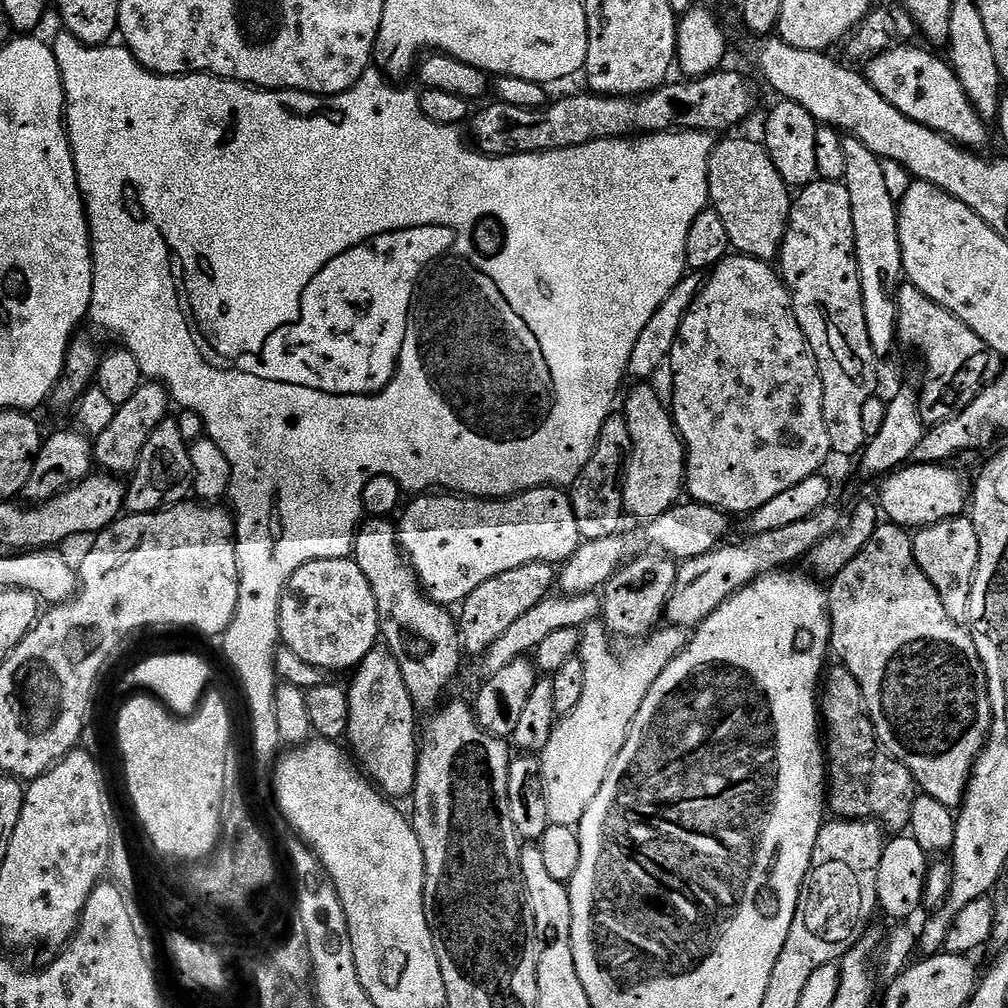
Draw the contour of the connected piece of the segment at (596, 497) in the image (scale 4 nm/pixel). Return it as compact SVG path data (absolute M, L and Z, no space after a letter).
M613 411L598 434L598 442L590 454L590 462L582 466L582 474L578 474L578 478L570 486L574 518L578 518L578 530L584 540L610 538L625 527L624 474L628 470L631 453L630 426L623 411Z

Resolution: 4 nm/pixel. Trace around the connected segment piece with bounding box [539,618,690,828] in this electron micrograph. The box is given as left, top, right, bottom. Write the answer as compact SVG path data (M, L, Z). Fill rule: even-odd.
M597 618L584 625L578 653L586 670L582 698L576 709L557 723L550 734L550 742L546 742L544 751L539 753L546 786L546 810L551 823L567 828L579 825L582 814L586 814L586 806L590 806L594 794L602 790L602 782L618 758L649 690L668 672L669 662L686 647L689 639L685 629L664 626L636 646L641 648L620 657L612 649L613 641L603 619Z

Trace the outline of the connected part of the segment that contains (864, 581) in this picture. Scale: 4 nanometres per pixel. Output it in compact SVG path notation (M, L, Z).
M881 523L874 538L870 538L870 542L866 542L866 546L860 551L858 558L854 558L854 562L850 562L850 566L846 566L846 570L831 577L827 594L828 613L832 616L831 651L834 656L840 659L837 661L842 667L858 682L858 686L862 690L864 708L872 720L876 739L881 749L887 752L892 759L897 760L911 774L912 779L916 781L917 789L923 795L938 798L938 802L942 802L942 806L947 808L959 809L964 802L964 792L968 788L968 780L972 777L972 768L976 765L976 759L980 757L981 750L984 749L984 743L988 740L988 731L992 725L992 707L990 706L986 670L982 666L982 658L978 654L976 644L972 641L971 631L961 621L950 618L950 614L946 614L946 606L942 606L942 598L938 598L938 590L934 590L930 578L926 578L926 574L922 574L922 570L914 558L912 536L899 524Z

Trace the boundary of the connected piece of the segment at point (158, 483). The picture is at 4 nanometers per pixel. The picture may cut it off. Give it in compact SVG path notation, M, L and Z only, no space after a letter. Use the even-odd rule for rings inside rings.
M166 419L157 426L146 446L142 446L136 468L130 473L129 480L132 481L126 484L124 506L129 513L162 512L173 504L183 504L189 499L192 492L192 467L188 446L175 419Z

